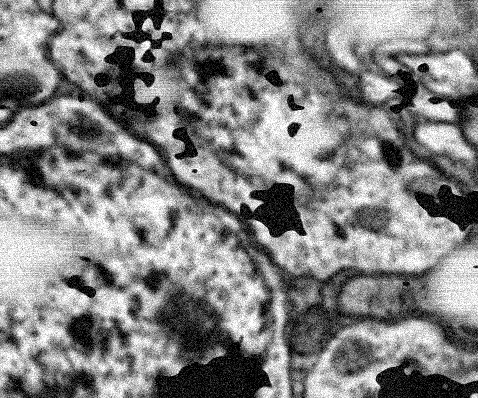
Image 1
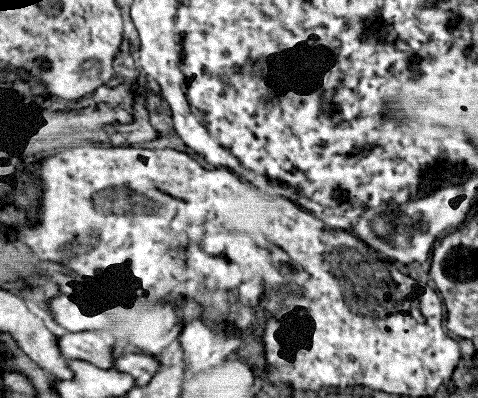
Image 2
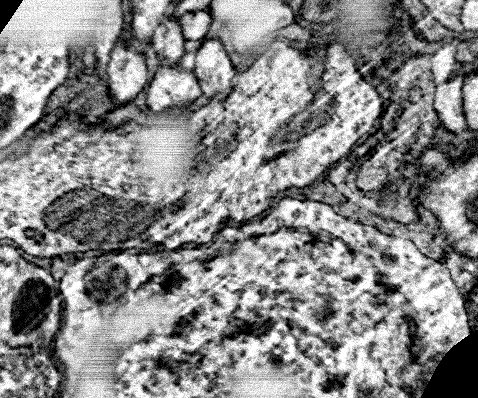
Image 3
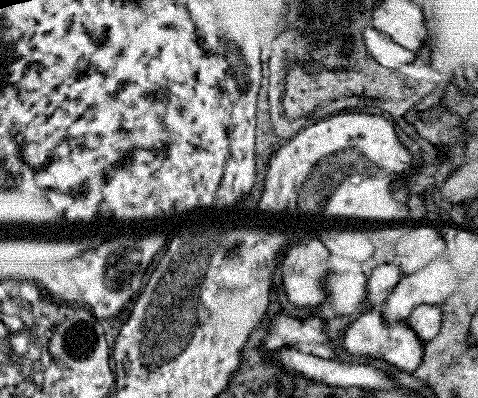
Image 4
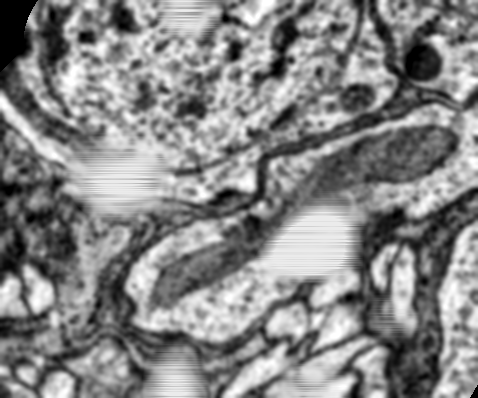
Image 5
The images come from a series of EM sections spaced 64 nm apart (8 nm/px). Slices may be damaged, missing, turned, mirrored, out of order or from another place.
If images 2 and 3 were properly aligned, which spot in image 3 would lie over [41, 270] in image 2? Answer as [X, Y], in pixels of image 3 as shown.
[334, 20]

